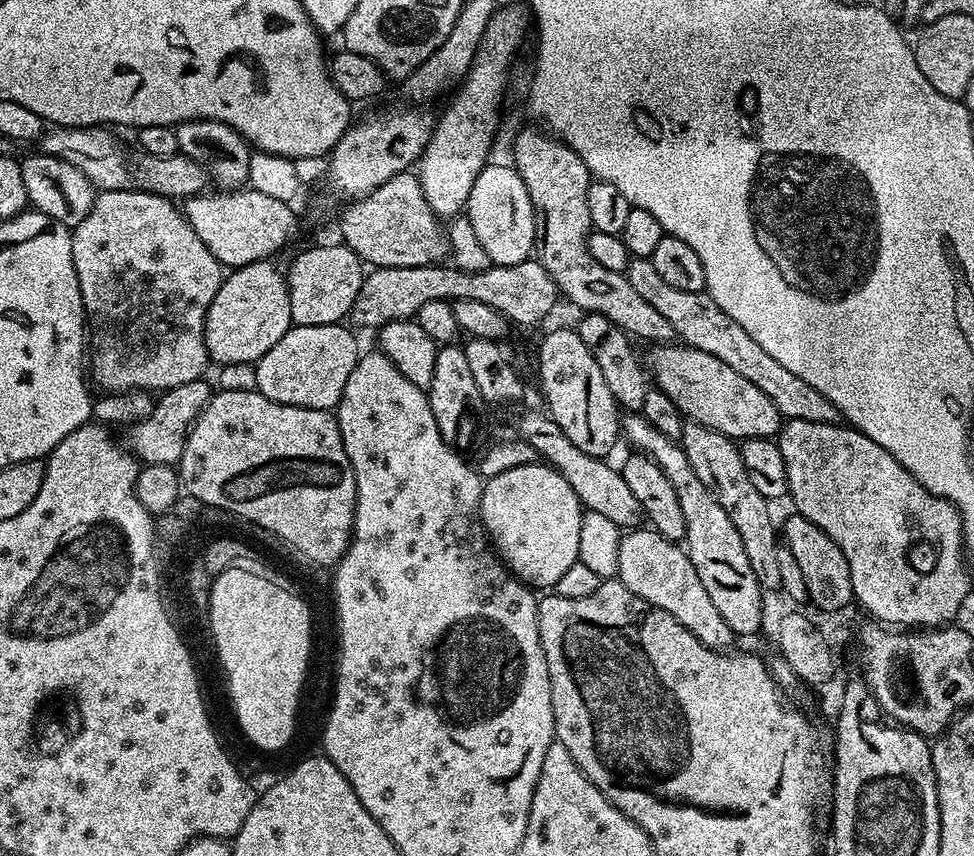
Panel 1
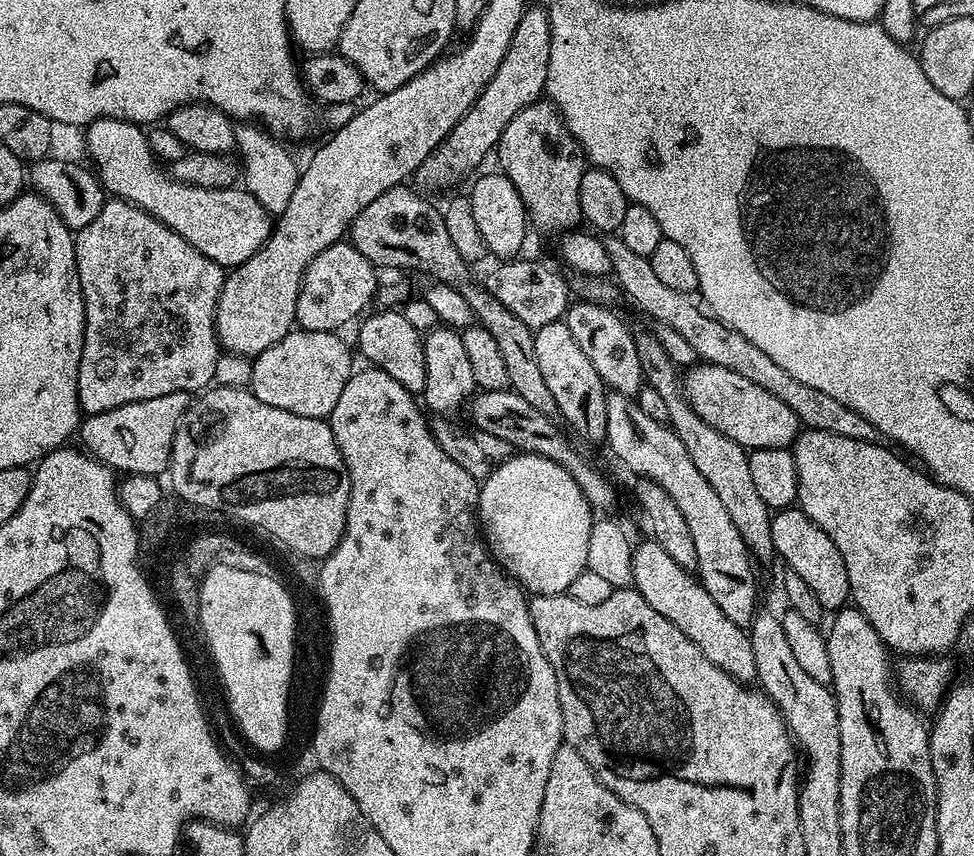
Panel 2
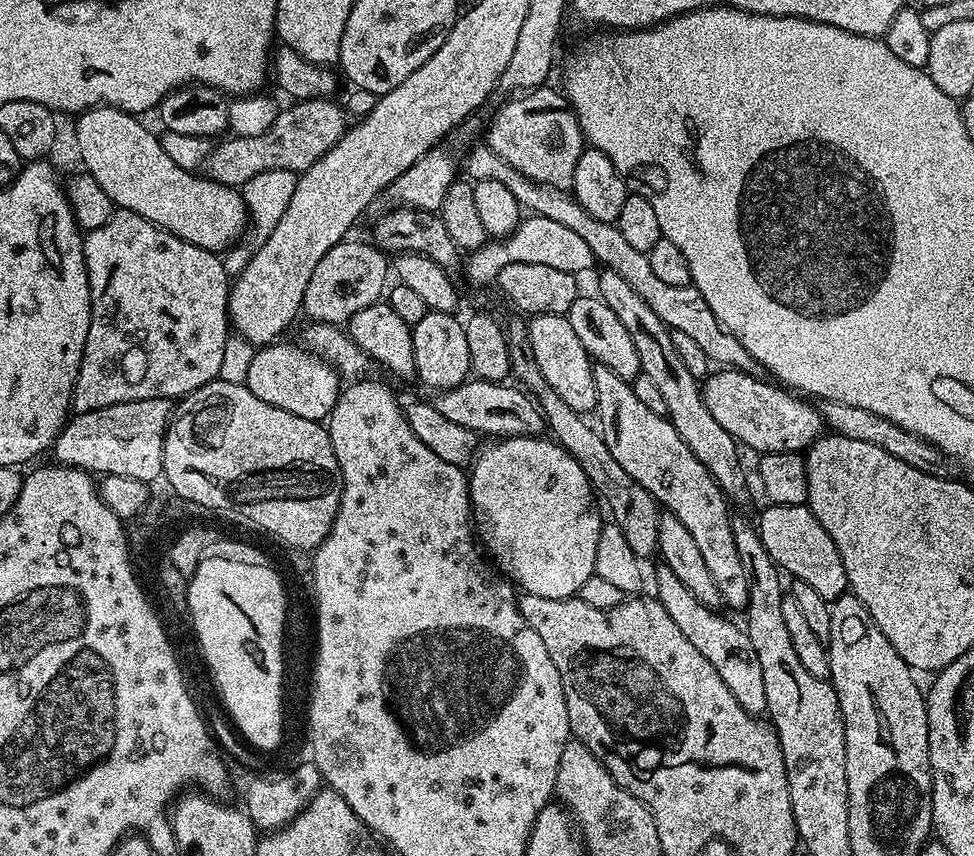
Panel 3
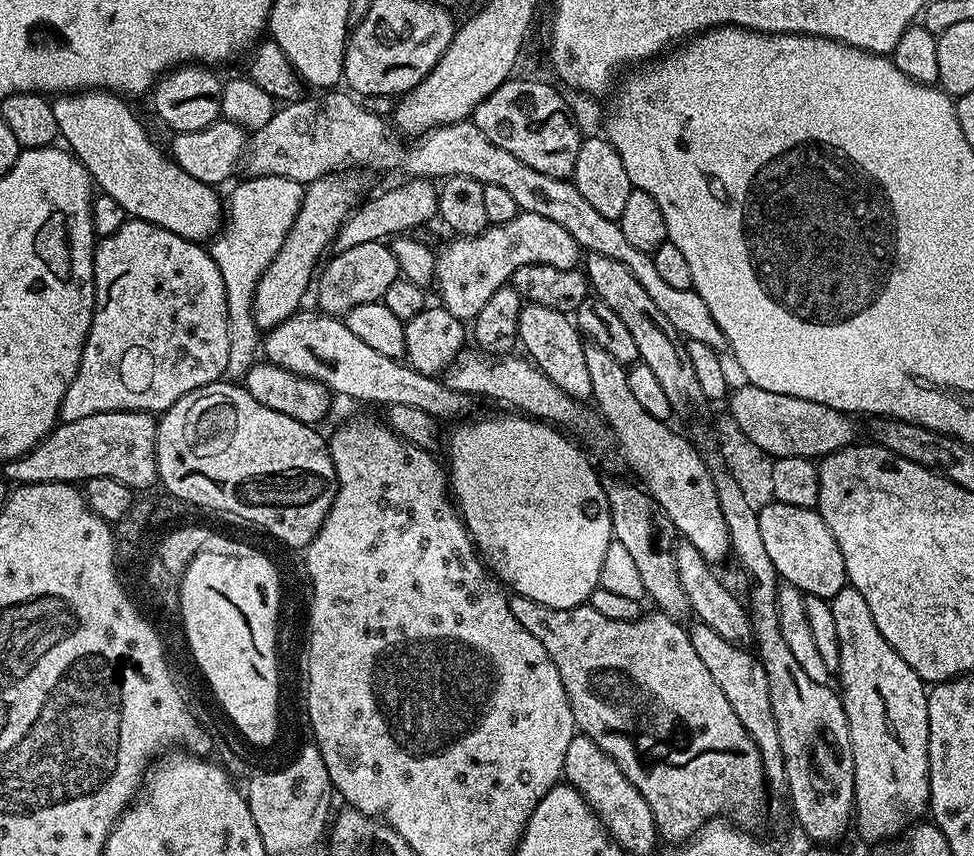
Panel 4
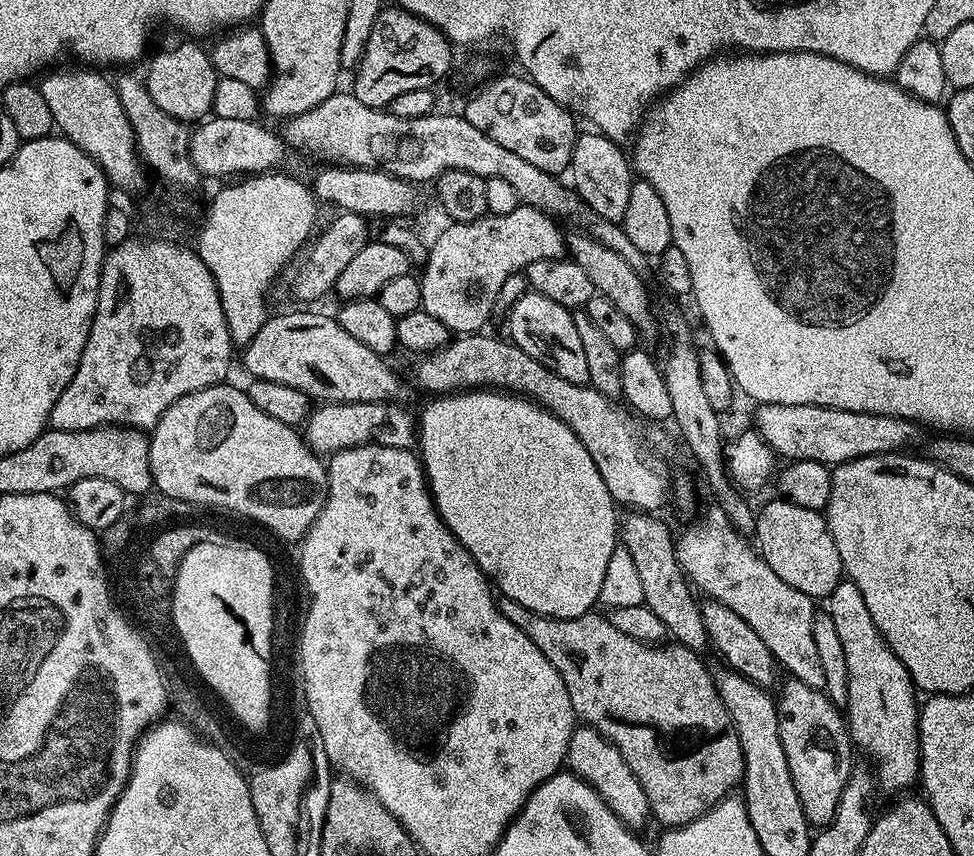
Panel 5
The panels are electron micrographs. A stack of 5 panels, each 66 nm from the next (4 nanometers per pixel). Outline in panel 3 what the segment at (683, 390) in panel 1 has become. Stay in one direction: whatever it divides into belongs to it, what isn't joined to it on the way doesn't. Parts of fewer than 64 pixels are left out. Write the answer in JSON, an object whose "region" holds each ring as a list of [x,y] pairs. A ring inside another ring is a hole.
{"region":[[[716,370],[702,384],[706,410],[714,414],[718,426],[734,437],[737,445],[745,449],[753,448],[756,454],[803,453],[814,441],[825,435],[826,425],[819,407],[814,408],[810,405],[813,403],[797,398],[787,387],[771,379],[759,380],[758,377],[750,372]]]}

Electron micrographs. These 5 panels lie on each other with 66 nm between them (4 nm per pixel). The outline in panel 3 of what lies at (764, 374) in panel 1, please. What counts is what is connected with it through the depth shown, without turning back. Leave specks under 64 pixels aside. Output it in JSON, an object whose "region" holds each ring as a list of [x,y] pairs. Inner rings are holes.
{"region":[[[480,142],[477,148],[469,150],[468,172],[472,175],[473,181],[502,182],[502,186],[506,186],[510,190],[510,194],[514,194],[521,209],[527,210],[531,215],[551,218],[562,226],[570,226],[570,230],[574,230],[574,234],[579,234],[590,245],[590,250],[594,250],[597,261],[604,268],[614,270],[616,274],[626,278],[626,282],[630,282],[632,289],[646,301],[646,306],[650,306],[650,310],[654,310],[654,314],[658,314],[658,318],[662,318],[664,325],[669,330],[682,330],[706,353],[706,358],[713,365],[737,372],[755,373],[757,371],[758,365],[755,358],[748,353],[746,346],[742,346],[742,342],[738,342],[736,335],[720,323],[714,310],[710,310],[706,298],[702,298],[702,294],[697,288],[692,284],[666,286],[666,282],[661,282],[654,275],[646,252],[634,250],[634,246],[630,246],[626,242],[622,230],[618,230],[615,224],[598,222],[598,218],[586,214],[586,210],[582,210],[580,203],[569,191],[539,184],[526,178],[526,174],[518,174],[518,170],[514,170],[514,166],[502,162],[502,158],[498,158],[498,154],[494,154],[494,150],[490,150],[487,143],[484,142]],[[825,400],[822,404],[822,415],[829,433],[855,438],[858,442],[870,442],[874,446],[882,446],[882,450],[886,450],[886,454],[906,462],[906,466],[914,466],[914,470],[922,470],[922,474],[945,478],[953,475],[953,465],[944,452],[938,450],[938,446],[926,442],[921,436],[910,434],[908,430],[902,430],[902,426],[890,422],[890,418],[882,418],[882,414],[862,410],[862,406],[846,406],[846,402]]]}

